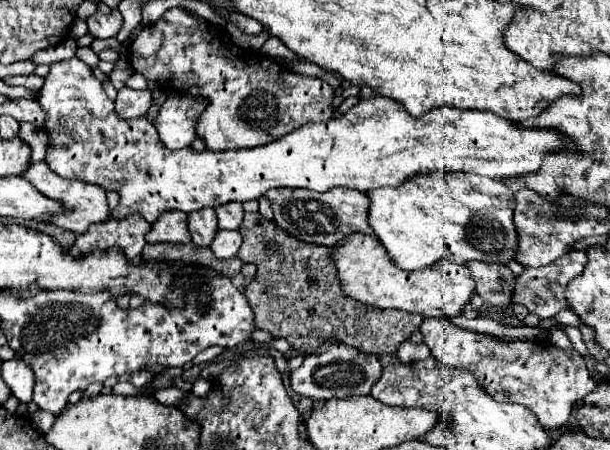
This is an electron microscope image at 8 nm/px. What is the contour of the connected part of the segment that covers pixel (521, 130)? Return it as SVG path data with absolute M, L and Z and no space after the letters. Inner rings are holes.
M72 57L72 59L64 59L64 61L56 61L50 65L50 71L46 75L46 83L40 91L38 103L42 105L42 109L46 111L46 133L50 135L50 147L48 147L48 155L46 155L46 163L48 167L58 173L60 177L78 177L84 179L88 183L100 183L104 189L114 189L120 193L120 203L116 207L116 217L128 217L130 213L138 213L142 215L148 223L156 223L158 217L166 211L184 211L184 213L192 213L192 211L200 211L204 207L218 207L230 201L250 201L250 199L258 199L262 197L268 189L278 189L278 187L304 187L304 189L312 189L312 191L328 191L334 187L348 187L348 189L358 189L358 191L370 191L370 189L378 189L378 187L400 187L402 183L406 183L408 179L420 175L420 173L432 173L432 171L464 171L464 173L476 173L476 175L484 175L484 177L492 177L492 179L510 179L510 177L526 177L526 175L534 175L538 173L542 161L546 155L550 153L560 153L562 149L566 149L566 145L570 145L572 141L566 141L566 135L560 133L558 129L548 129L548 127L522 127L520 123L514 123L510 119L504 119L496 113L488 113L488 111L458 111L458 109L446 109L446 107L438 107L438 109L430 109L428 113L424 113L422 117L410 117L410 113L406 113L404 105L398 101L390 101L384 97L372 97L372 99L360 99L358 105L354 105L350 111L346 111L342 117L336 117L334 121L326 121L326 123L318 123L318 125L302 125L302 129L296 129L294 133L272 141L268 145L262 147L254 147L254 149L242 149L242 151L194 151L192 147L180 149L180 151L170 151L166 149L166 145L162 145L156 129L152 123L148 123L144 117L142 119L120 119L114 111L114 103L106 97L102 83L94 77L92 69L82 63L80 59Z

